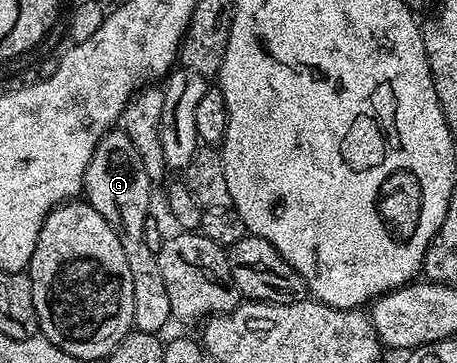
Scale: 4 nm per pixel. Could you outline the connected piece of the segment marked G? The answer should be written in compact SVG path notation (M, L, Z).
M115 129L109 131L99 142L92 155L92 161L86 170L84 184L84 199L90 206L112 225L117 239L120 240L120 249L124 249L124 257L128 257L128 273L132 273L132 317L134 318L133 330L143 331L149 335L158 335L166 327L166 322L171 322L172 305L168 302L168 289L164 285L164 277L160 273L158 256L148 249L144 237L145 219L151 214L150 187L152 180L144 173L144 163L140 161L140 153L136 153L136 145L126 136L125 131Z

